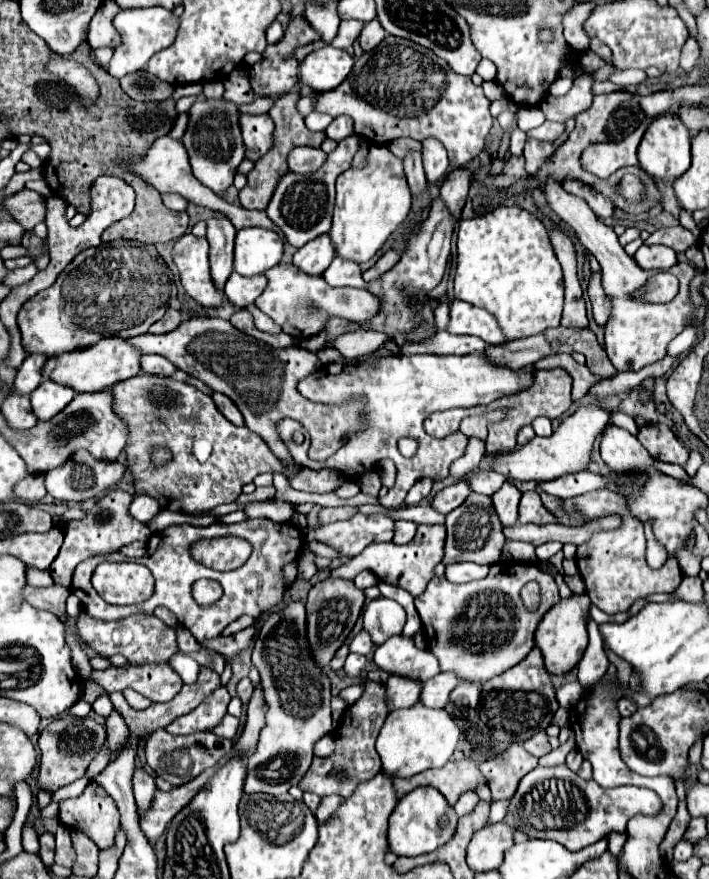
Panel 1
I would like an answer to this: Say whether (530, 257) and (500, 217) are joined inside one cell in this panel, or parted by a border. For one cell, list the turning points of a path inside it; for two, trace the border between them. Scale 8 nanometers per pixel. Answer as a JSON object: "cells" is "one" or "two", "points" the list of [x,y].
{"cells":"one","points":[[519,245]]}

